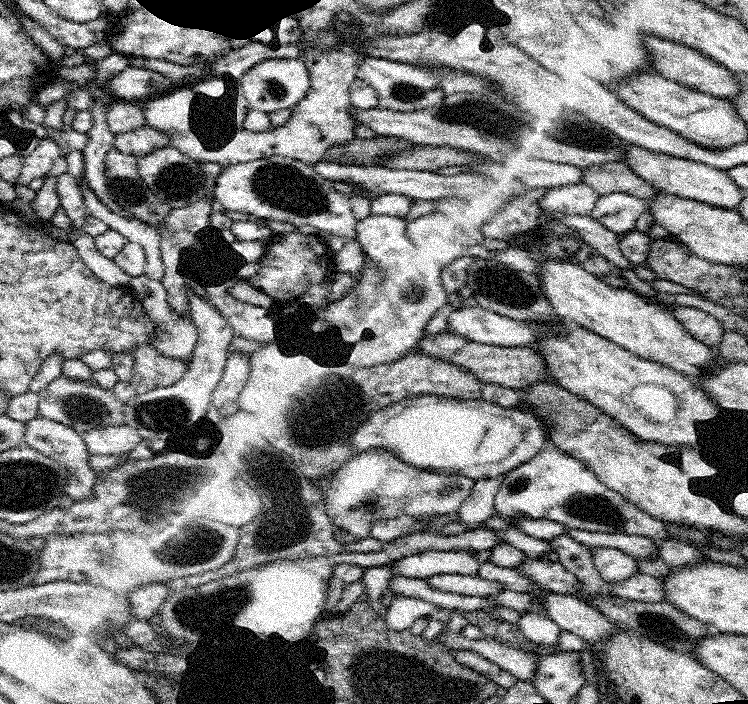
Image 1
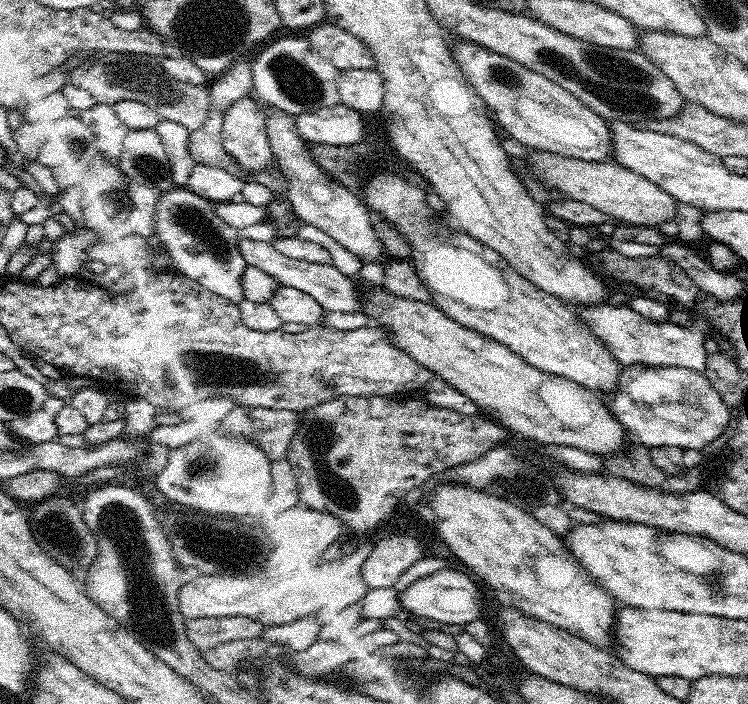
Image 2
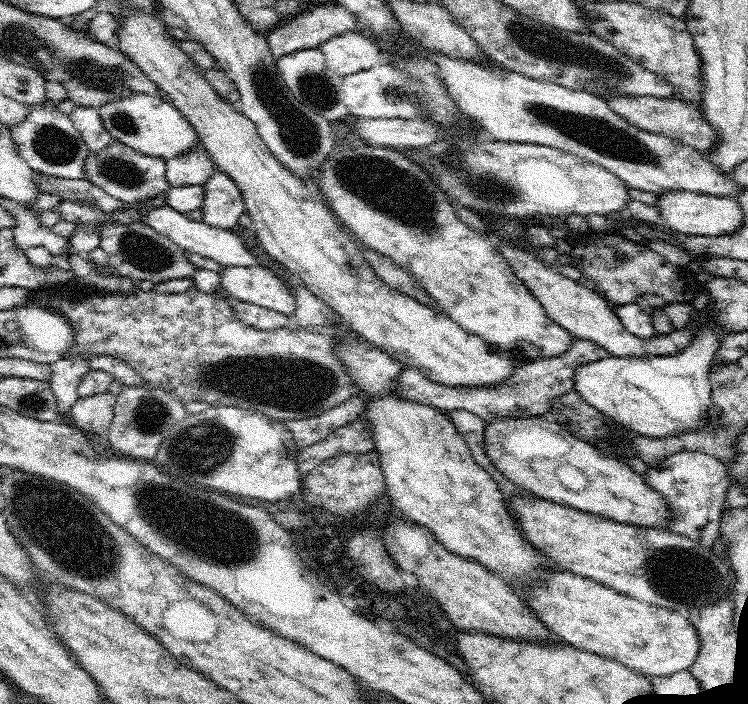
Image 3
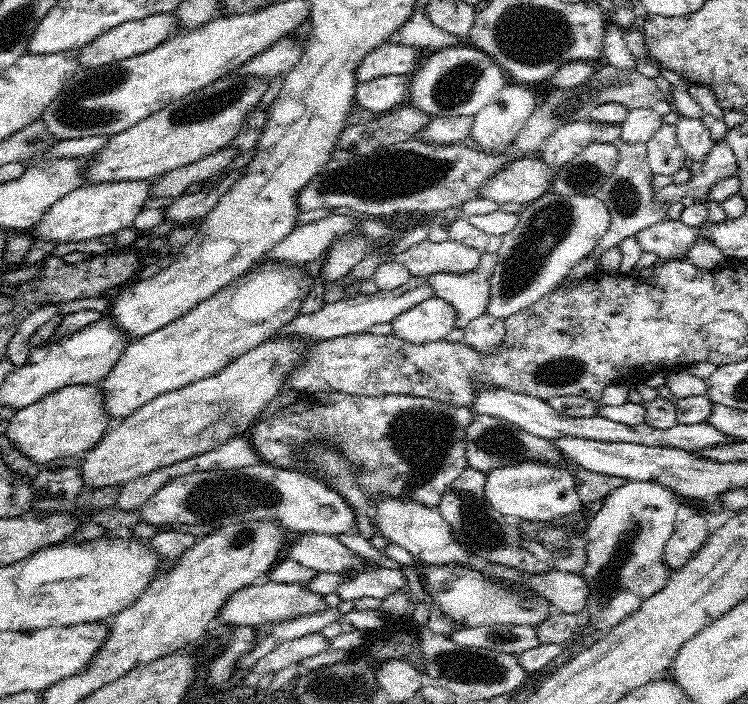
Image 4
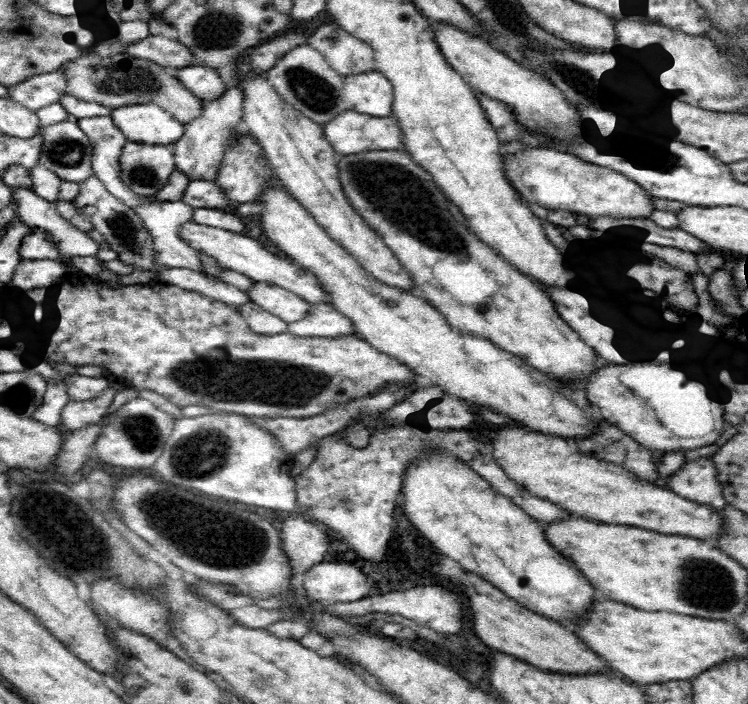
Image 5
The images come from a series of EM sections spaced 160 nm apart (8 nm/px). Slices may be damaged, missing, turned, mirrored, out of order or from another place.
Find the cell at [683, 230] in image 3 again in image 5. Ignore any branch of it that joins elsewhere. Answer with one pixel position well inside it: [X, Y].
[733, 229]

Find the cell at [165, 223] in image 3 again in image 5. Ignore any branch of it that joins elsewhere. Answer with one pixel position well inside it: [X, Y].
[243, 254]

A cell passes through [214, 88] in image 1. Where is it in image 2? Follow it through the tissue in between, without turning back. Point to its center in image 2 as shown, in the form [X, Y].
[244, 132]

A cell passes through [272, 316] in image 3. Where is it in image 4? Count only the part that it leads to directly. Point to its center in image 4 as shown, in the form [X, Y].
[484, 335]

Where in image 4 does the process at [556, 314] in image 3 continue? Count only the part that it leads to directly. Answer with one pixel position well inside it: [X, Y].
[85, 358]

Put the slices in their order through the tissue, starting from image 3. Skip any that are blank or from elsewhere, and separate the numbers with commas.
3, 5, 2, 4, 1

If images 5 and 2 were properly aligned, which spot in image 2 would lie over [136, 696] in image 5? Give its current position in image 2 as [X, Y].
[141, 703]

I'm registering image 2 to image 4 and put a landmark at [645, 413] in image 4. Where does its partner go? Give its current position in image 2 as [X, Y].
[107, 420]

